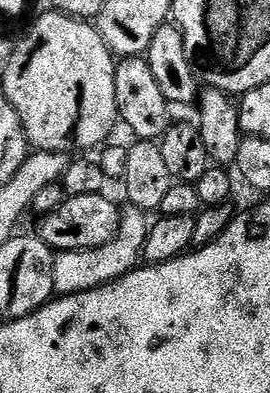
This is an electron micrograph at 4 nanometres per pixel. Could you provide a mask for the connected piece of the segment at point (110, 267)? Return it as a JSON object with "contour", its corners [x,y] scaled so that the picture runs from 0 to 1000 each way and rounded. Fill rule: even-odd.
{"contour":[[[526,534],[474,537],[474,547],[467,539],[444,555],[437,585],[389,623],[326,639],[226,639],[200,651],[189,700],[207,753],[293,751],[307,740],[348,740],[352,733],[415,720],[426,710],[452,710],[500,687],[530,644],[530,616],[544,611],[552,567],[548,560],[530,560],[537,547]]]}

